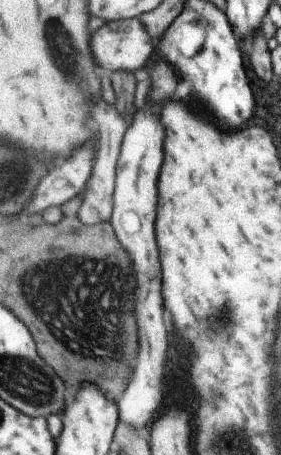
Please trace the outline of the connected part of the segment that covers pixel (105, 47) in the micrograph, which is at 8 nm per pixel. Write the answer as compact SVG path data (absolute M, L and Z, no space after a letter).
M139 18L106 22L92 35L92 51L98 65L114 71L138 71L152 59L156 41L152 40L148 27Z

